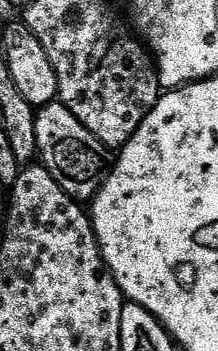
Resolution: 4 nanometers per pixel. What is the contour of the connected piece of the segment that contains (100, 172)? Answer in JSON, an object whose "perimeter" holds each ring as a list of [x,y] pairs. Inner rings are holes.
{"perimeter":[[[58,101],[36,111],[37,154],[40,165],[51,172],[51,176],[65,189],[65,193],[74,200],[92,200],[101,189],[107,174],[105,154],[107,147],[88,130],[70,110],[61,108]]]}

